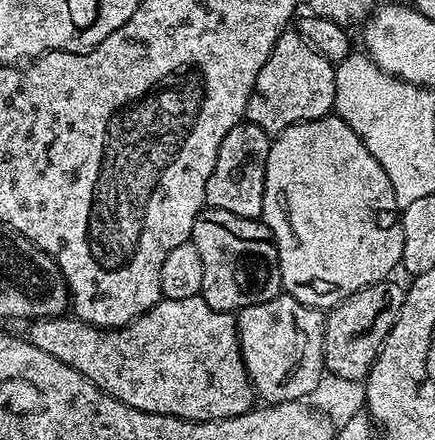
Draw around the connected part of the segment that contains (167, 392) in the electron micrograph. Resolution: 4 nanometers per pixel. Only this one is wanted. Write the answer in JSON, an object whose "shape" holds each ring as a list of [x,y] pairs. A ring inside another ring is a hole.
{"shape":[[[201,296],[173,301],[161,299],[153,309],[118,329],[101,329],[87,323],[77,323],[75,320],[64,320],[41,319],[31,322],[27,326],[27,340],[34,347],[73,365],[99,389],[138,411],[165,413],[191,421],[209,421],[242,415],[253,408],[254,390],[250,384],[244,356],[240,353],[237,318],[231,313],[220,313],[211,309]]]}

